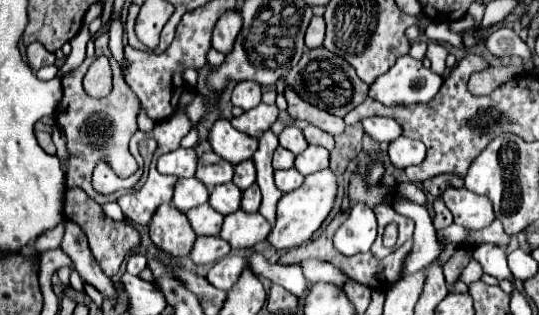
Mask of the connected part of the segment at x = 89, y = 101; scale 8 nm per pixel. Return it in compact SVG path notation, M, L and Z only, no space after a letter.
M101 33L95 39L95 57L105 55L111 61L113 67L113 91L103 97L103 99L93 99L85 93L83 89L83 77L87 67L90 67L94 57L86 57L85 63L71 71L69 75L65 75L61 79L63 83L63 99L55 111L55 121L59 125L59 129L63 131L65 139L67 139L67 153L69 153L69 161L63 165L65 167L65 179L67 179L67 187L79 187L83 189L93 201L97 201L99 205L113 201L115 195L103 197L97 195L91 187L91 173L95 169L95 163L99 163L99 159L107 159L107 163L111 163L111 169L117 175L131 175L133 171L137 171L137 163L129 153L129 139L135 135L135 131L139 131L137 127L137 115L139 115L139 99L135 97L135 93L125 85L121 69L117 59L111 55L109 51L109 35Z

